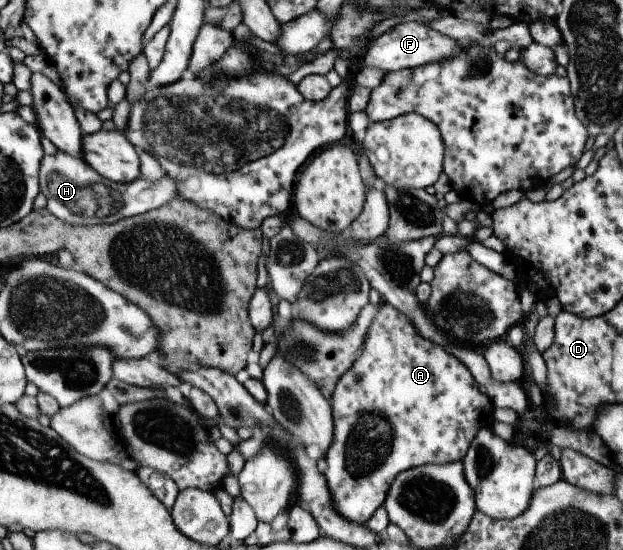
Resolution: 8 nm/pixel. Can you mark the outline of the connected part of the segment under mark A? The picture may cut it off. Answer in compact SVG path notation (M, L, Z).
M381 303L379 318L373 321L373 326L369 328L369 334L367 335L367 342L363 349L363 354L357 358L357 362L353 364L353 368L343 375L343 378L337 382L334 392L330 398L332 404L332 413L335 420L335 440L329 448L329 456L327 456L327 468L323 469L323 473L327 476L327 482L329 482L329 488L331 488L331 496L333 496L333 502L335 502L335 508L341 516L345 516L347 520L351 522L357 522L357 524L367 524L367 520L384 506L385 501L388 499L391 486L396 482L397 476L402 472L411 470L415 467L420 467L428 464L437 464L441 466L444 464L460 462L465 456L465 452L468 451L469 444L475 438L477 431L480 429L491 429L491 402L485 394L479 392L479 386L477 382L473 380L471 373L467 370L466 366L463 366L453 354L445 352L439 344L427 340L425 336L421 336L417 332L417 328L411 324L409 316L405 316L405 313L401 310L397 310L395 306L389 303Z

